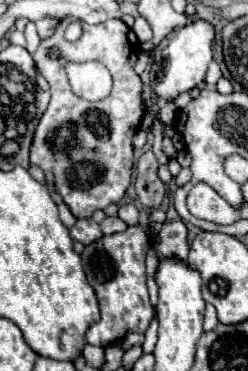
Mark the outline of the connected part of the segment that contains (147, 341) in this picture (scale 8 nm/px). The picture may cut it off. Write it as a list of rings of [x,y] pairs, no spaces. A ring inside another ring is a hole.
[[[156,318],[150,322],[146,334],[144,334],[144,342],[142,342],[142,354],[150,354],[154,350],[154,344],[156,344],[156,330],[158,330],[158,322]]]

